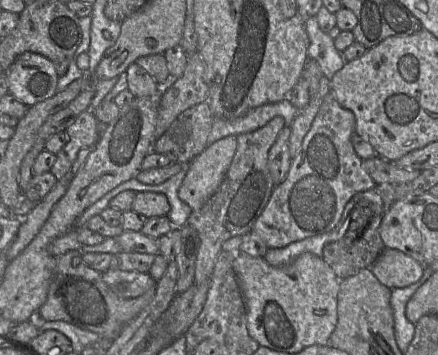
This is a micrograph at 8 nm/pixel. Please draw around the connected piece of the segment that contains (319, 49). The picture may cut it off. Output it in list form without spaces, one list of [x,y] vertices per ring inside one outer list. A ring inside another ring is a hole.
[[[317,17],[307,19],[305,29],[309,38],[309,60],[316,61],[324,76],[331,80],[346,63],[342,53],[335,48],[332,37],[321,31]]]

